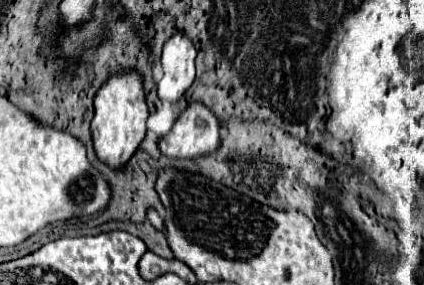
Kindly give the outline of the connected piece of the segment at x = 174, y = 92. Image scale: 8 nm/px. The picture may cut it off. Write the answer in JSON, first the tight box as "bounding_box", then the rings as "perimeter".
{"bounding_box":[158,34,196,102],"perimeter":[[[174,34],[162,46],[162,70],[164,76],[158,82],[158,96],[168,102],[176,102],[194,82],[196,77],[196,49],[192,40],[184,34]]]}

